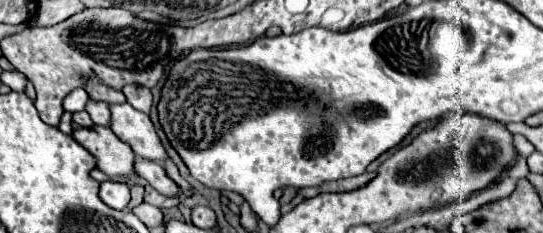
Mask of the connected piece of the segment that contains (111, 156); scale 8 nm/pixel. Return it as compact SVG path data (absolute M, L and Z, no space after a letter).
M78 128L78 130L72 132L72 136L74 136L74 140L78 144L82 144L96 158L96 168L100 168L112 180L116 180L116 178L128 178L128 176L138 176L134 172L134 160L136 160L136 156L134 156L132 148L128 144L124 144L122 140L118 140L118 136L110 128L102 128L100 132L96 128Z

